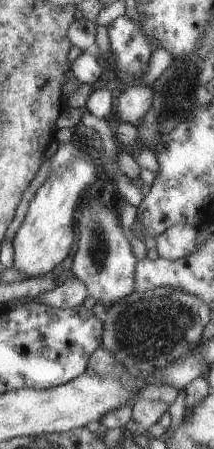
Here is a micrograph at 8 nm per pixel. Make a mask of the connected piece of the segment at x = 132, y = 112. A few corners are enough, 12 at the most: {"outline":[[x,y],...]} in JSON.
{"outline":[[153,86],[117,93],[120,120],[136,124],[152,107]]}

